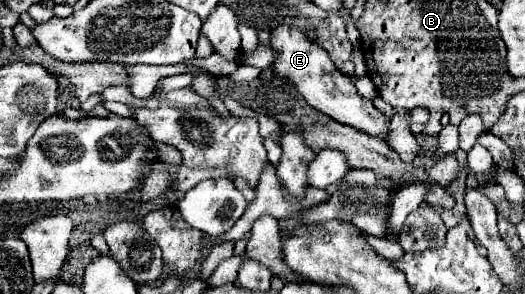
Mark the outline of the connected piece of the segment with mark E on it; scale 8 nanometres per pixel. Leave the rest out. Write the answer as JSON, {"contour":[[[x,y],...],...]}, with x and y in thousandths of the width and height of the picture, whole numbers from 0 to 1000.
{"contour":[[[545,82],[526,88],[522,102],[514,102],[514,163],[530,184],[518,218],[526,259],[533,272],[552,279],[594,367],[610,374],[613,388],[625,388],[629,401],[651,422],[674,429],[697,456],[712,456],[720,469],[731,469],[739,456],[739,408],[731,401],[731,388],[724,388],[709,361],[709,340],[686,333],[674,279],[636,224],[625,184],[617,184],[617,163],[610,163],[602,136],[583,122],[579,102]]]}

